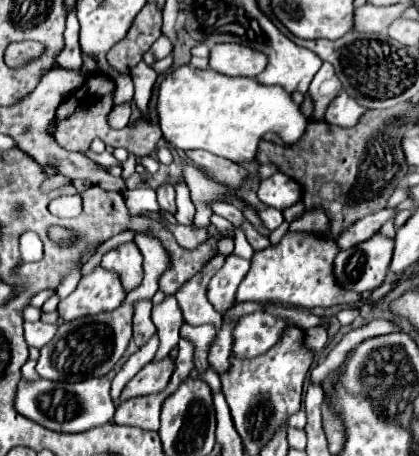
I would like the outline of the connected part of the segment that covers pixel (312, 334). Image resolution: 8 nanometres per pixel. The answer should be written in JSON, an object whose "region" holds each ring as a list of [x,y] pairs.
{"region":[[[310,328],[306,330],[306,344],[314,350],[314,352],[320,352],[326,344],[328,336],[326,336],[326,330],[324,328]]]}

